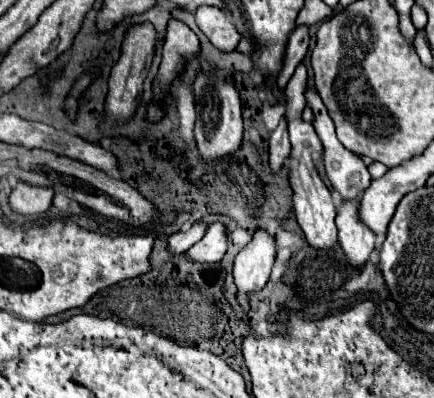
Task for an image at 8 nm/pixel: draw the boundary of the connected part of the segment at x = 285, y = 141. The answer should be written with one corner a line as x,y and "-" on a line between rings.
283,116
279,126
273,130
273,134
269,138
269,160
271,160
271,168
275,172
283,166
289,152
291,152
291,144
289,144
289,132
287,132
287,118

